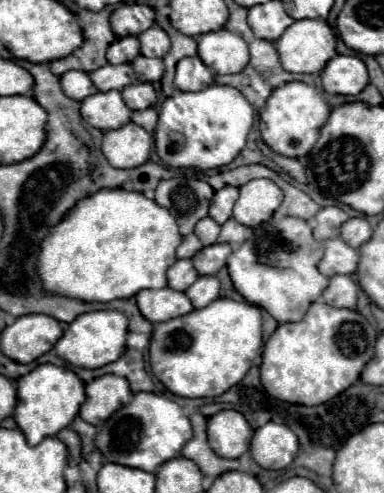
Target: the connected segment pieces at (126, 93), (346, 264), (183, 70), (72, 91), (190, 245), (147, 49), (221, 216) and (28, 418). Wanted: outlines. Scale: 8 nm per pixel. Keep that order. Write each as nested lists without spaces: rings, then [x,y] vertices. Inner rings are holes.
[[[135,82],[127,88],[123,88],[121,96],[129,110],[145,110],[145,108],[155,106],[155,102],[157,102],[155,88],[149,82]]]
[[[331,238],[325,242],[325,256],[319,262],[319,272],[325,276],[335,274],[353,274],[359,260],[359,252],[341,238]]]
[[[199,56],[179,60],[175,74],[175,88],[183,92],[199,92],[213,84],[213,72],[201,62]]]
[[[69,70],[67,74],[63,74],[61,76],[61,88],[69,98],[73,98],[77,102],[81,102],[83,98],[97,92],[97,88],[93,86],[89,74],[85,74],[81,70]]]
[[[187,234],[181,242],[181,246],[177,248],[177,258],[193,258],[195,252],[199,252],[203,248],[203,244],[199,242],[199,238],[195,234]]]
[[[151,26],[151,30],[139,34],[139,42],[143,56],[157,56],[157,58],[163,58],[171,46],[169,36],[159,26]]]
[[[225,186],[225,188],[217,190],[215,196],[213,196],[213,200],[211,200],[211,206],[209,206],[209,216],[217,224],[227,222],[231,218],[233,204],[235,204],[237,198],[239,198],[239,190],[235,186]]]
[[[41,364],[23,378],[17,380],[17,406],[15,422],[25,434],[29,444],[39,444],[47,436],[55,436],[59,430],[67,428],[77,416],[81,404],[85,402],[85,384],[69,368],[55,364]]]

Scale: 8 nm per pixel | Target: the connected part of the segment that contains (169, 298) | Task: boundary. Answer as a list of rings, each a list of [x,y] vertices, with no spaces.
[[[171,288],[141,290],[137,294],[137,306],[141,314],[153,324],[185,316],[193,310],[191,300],[183,292],[177,292]]]

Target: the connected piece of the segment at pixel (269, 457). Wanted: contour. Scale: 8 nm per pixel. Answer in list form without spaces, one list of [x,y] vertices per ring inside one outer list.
[[[267,422],[257,428],[251,438],[251,457],[261,468],[283,470],[287,468],[299,452],[299,442],[295,432],[277,422]]]

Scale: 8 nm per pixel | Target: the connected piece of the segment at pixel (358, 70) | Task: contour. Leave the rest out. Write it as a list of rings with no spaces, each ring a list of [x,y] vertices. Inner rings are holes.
[[[337,54],[327,62],[325,70],[321,72],[323,88],[329,94],[359,94],[367,84],[367,68],[355,56],[341,56]]]

